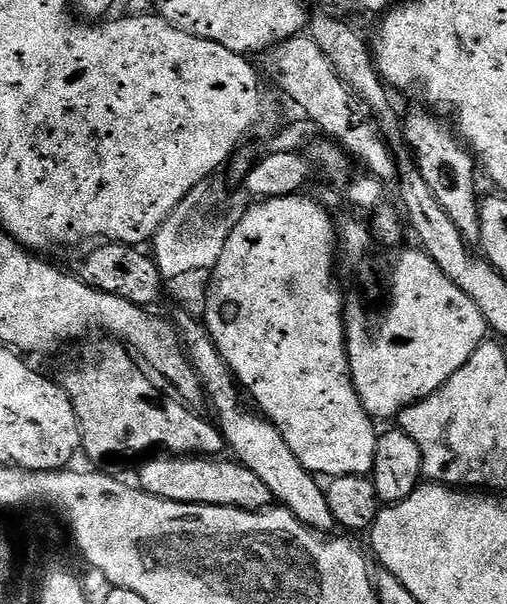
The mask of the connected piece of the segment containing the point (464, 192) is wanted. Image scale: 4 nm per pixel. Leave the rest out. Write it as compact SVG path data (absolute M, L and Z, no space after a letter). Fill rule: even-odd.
M422 110L411 111L402 120L406 146L415 158L421 177L425 177L425 185L433 189L433 197L441 201L441 209L445 209L453 225L457 225L457 233L461 233L469 245L475 245L475 242L478 244L484 234L485 223L479 217L480 196L475 196L477 160L461 142L458 134L435 116L438 114Z

